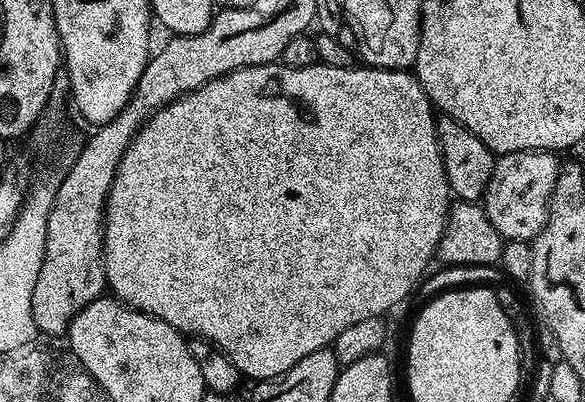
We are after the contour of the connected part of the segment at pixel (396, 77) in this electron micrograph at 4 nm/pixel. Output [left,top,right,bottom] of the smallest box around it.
[105,64,451,380]

